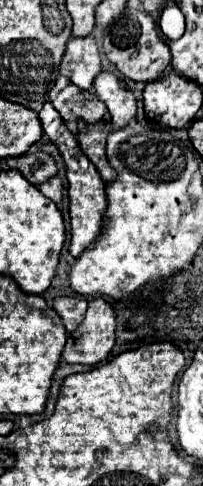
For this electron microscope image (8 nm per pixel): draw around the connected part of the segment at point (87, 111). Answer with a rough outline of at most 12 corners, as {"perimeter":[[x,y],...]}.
{"perimeter":[[72,83],[52,105],[74,135],[78,119],[98,123],[108,111],[94,91]]}

